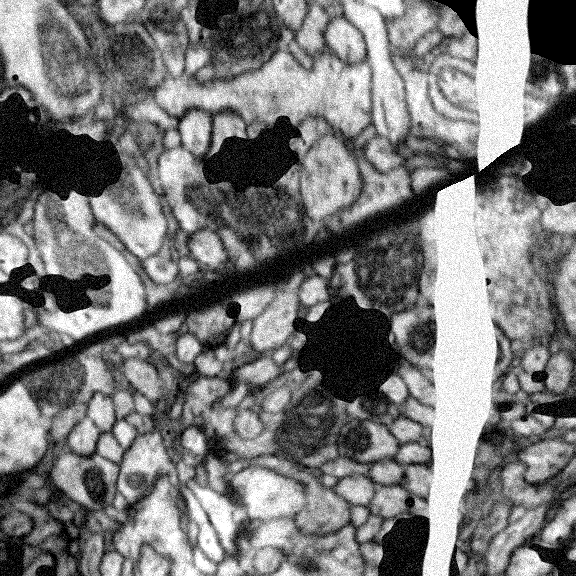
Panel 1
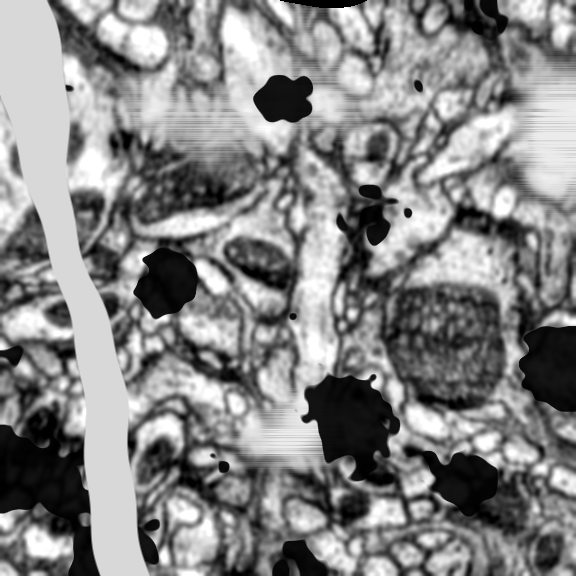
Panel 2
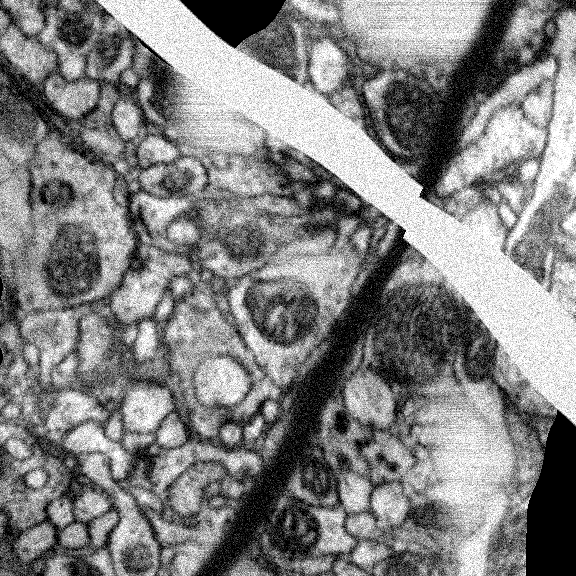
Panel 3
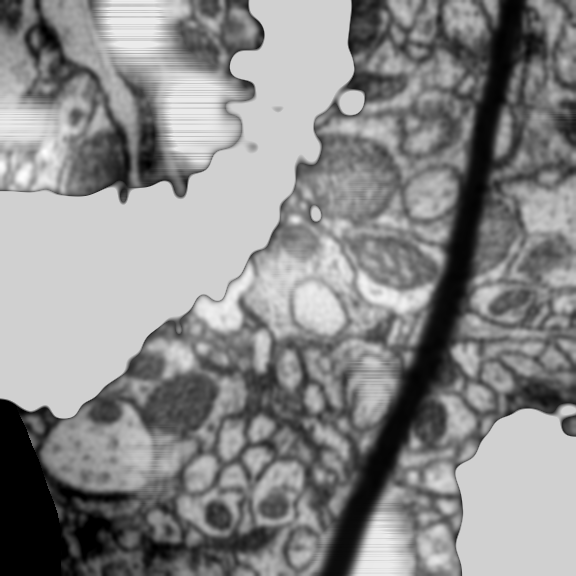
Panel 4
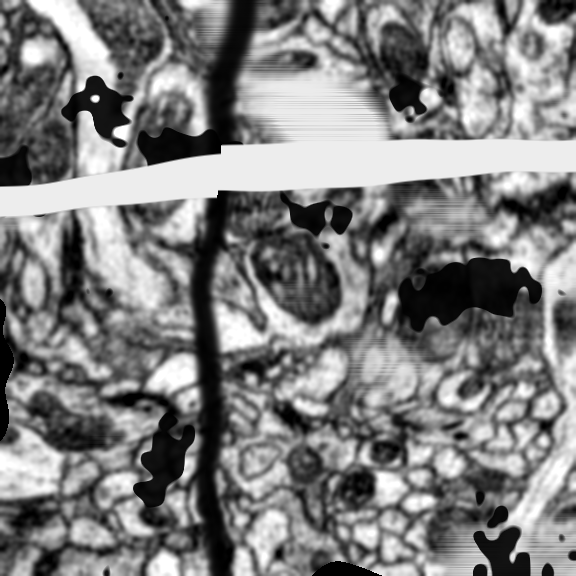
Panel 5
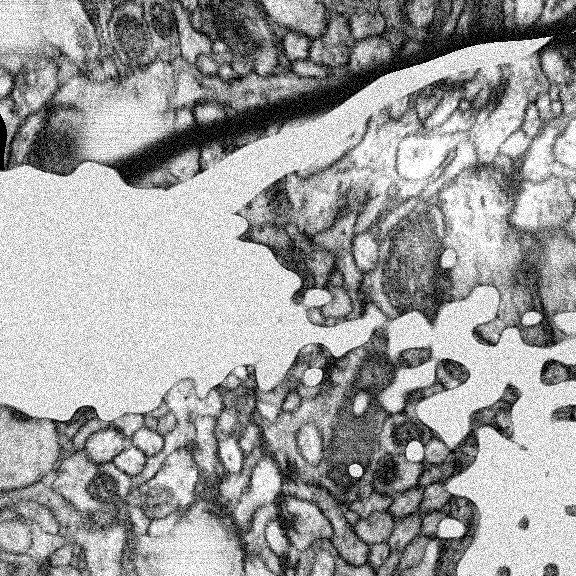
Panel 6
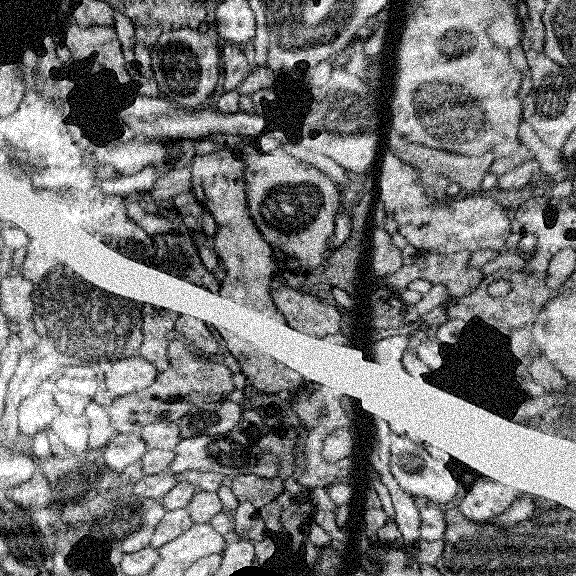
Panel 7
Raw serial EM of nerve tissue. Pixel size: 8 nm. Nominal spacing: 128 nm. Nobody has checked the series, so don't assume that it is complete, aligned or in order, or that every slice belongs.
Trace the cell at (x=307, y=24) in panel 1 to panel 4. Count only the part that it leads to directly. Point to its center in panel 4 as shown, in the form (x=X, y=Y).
(x=426, y=29)

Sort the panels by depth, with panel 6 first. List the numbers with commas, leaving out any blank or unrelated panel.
6, 1, 4, 5, 3, 7, 2

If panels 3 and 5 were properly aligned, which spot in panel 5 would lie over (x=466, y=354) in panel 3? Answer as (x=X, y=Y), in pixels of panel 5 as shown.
(x=557, y=339)

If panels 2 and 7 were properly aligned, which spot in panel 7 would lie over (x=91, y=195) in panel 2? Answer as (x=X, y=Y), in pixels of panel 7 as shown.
(x=434, y=83)

